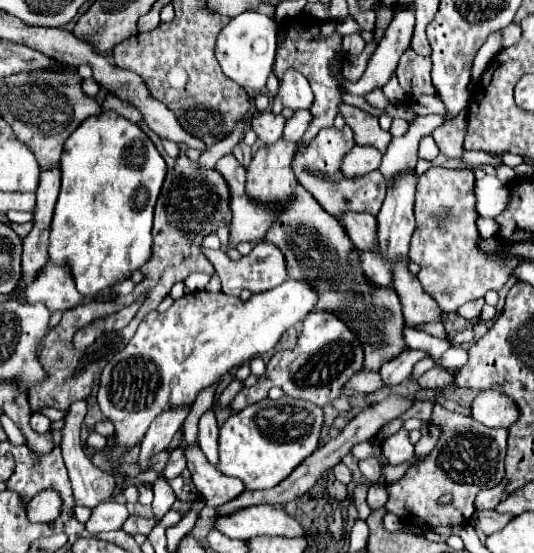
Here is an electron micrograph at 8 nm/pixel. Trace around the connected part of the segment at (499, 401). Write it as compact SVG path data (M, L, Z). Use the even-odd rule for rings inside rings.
M488 391L488 393L480 393L472 401L470 415L472 415L472 419L480 421L482 425L508 429L516 421L518 409L514 407L514 403L508 397L504 397L504 393Z

